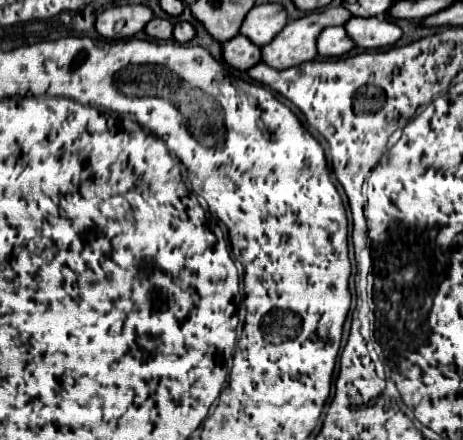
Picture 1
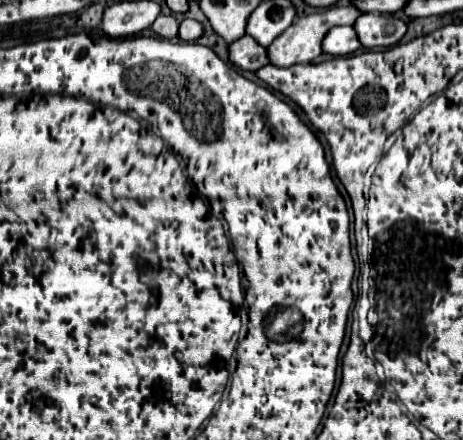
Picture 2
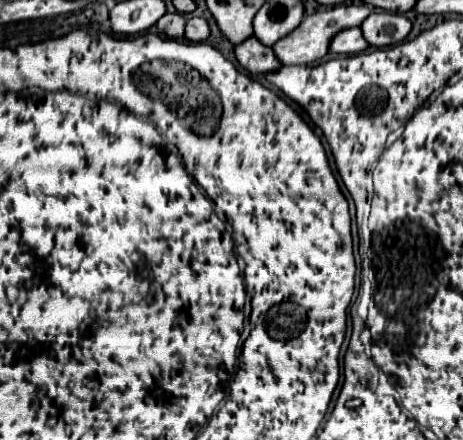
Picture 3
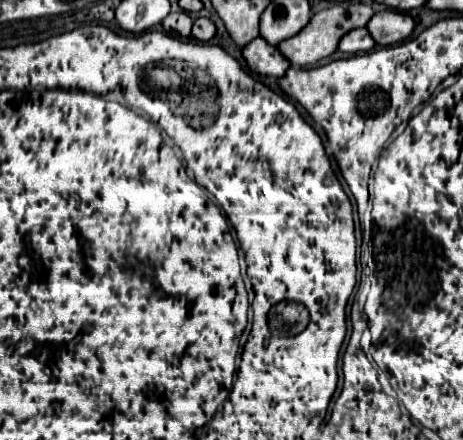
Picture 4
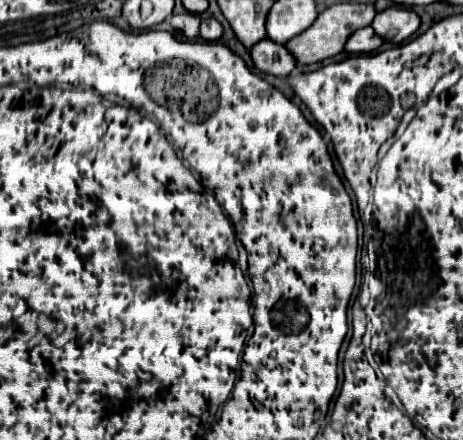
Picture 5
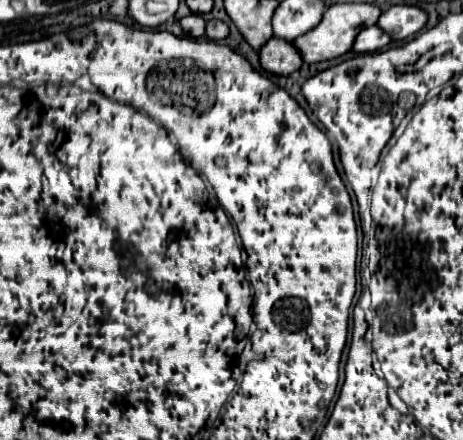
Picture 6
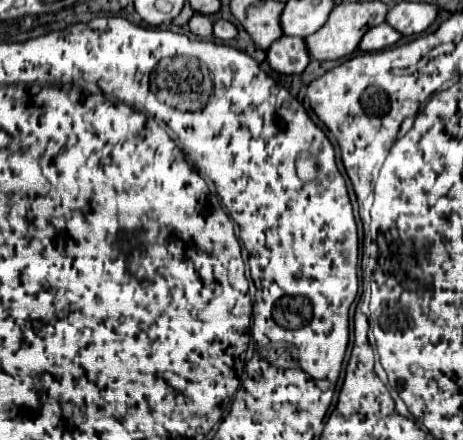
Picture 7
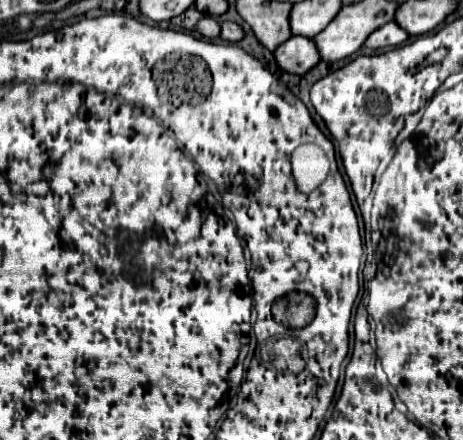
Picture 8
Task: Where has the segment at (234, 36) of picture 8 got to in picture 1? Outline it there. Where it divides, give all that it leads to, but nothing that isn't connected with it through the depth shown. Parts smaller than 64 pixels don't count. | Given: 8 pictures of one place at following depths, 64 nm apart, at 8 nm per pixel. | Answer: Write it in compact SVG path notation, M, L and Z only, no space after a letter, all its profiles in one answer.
M182 20L174 22L174 32L172 32L172 36L174 36L176 42L186 44L186 42L190 42L190 40L194 38L194 34L196 34L196 30L194 30L194 26L192 26L190 22L182 22Z

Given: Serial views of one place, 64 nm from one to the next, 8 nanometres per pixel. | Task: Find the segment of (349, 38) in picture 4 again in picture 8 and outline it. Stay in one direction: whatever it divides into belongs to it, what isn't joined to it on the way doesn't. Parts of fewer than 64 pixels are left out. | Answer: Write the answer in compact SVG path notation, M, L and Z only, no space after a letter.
M388 22L382 28L378 28L376 32L372 32L368 36L368 42L364 42L366 48L370 50L378 50L378 48L392 48L402 44L408 38L408 34L396 24L396 22Z

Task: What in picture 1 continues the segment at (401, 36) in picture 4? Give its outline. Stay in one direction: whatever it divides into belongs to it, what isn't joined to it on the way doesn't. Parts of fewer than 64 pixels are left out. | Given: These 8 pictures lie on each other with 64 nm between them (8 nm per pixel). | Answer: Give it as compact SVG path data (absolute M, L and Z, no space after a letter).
M356 16L348 20L344 28L348 30L348 36L352 38L352 42L362 50L376 50L376 48L392 46L402 36L400 26L382 16L372 16L372 18Z

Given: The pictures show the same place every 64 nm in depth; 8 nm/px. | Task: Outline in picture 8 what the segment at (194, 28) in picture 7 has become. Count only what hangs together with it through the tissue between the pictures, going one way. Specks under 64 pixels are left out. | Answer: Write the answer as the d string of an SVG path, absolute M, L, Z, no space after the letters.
M206 16L198 20L196 30L198 30L202 36L206 36L206 38L216 38L216 36L220 34L220 26L218 26L218 22L216 22L214 18L206 18Z

